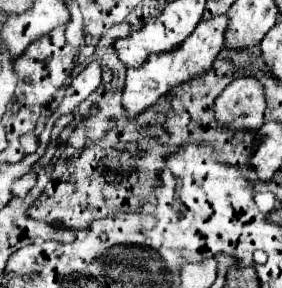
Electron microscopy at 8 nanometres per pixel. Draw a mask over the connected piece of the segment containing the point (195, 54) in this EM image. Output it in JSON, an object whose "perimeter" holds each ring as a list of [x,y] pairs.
{"perimeter":[[[214,16],[212,20],[202,20],[196,30],[176,48],[170,52],[160,52],[160,54],[150,54],[142,66],[138,68],[128,68],[126,72],[126,86],[124,86],[124,108],[130,118],[136,118],[140,112],[150,108],[162,94],[166,94],[172,86],[188,82],[192,76],[204,74],[218,52],[224,46],[224,32],[228,26],[228,16]]]}

